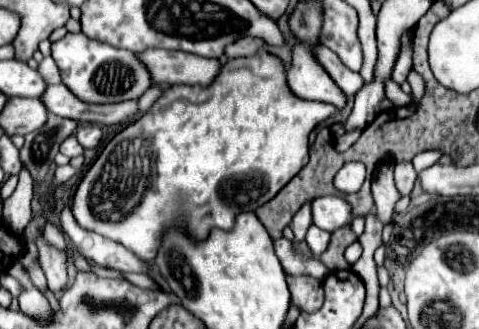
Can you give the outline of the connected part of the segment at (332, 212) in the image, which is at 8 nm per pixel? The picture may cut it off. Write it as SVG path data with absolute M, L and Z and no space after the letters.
M321 196L313 200L313 224L335 232L337 228L349 226L355 220L351 204L345 202L341 196Z

